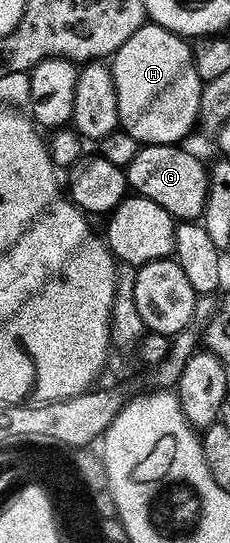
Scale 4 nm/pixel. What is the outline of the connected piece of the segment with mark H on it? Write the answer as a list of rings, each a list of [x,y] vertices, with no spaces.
[[[145,24],[141,28],[137,28],[137,32],[133,32],[133,36],[129,36],[129,40],[125,40],[125,44],[121,44],[121,48],[118,52],[110,59],[109,65],[111,67],[111,75],[113,76],[113,84],[115,85],[115,91],[117,92],[117,112],[119,113],[119,124],[122,130],[129,132],[129,136],[133,136],[133,140],[137,140],[141,144],[146,144],[149,146],[169,146],[172,144],[182,143],[184,140],[183,137],[190,132],[191,129],[196,129],[198,120],[199,120],[199,105],[201,104],[201,92],[203,91],[202,80],[197,76],[197,68],[193,68],[193,56],[191,55],[191,48],[188,42],[188,39],[180,38],[179,35],[169,32],[165,28],[156,26],[154,24]]]

